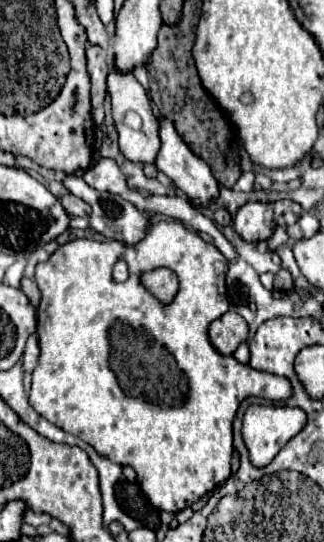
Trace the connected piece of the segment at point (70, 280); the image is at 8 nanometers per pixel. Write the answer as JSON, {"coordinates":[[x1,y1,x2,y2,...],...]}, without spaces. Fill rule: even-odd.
{"coordinates":[[157,221,157,223,153,223,147,229,147,235,139,243,135,243,133,247,125,247,123,243,117,243,117,241,99,243,99,241,91,241,91,239,75,239,71,243,61,245,45,263,39,263,37,269,35,269,35,281,37,281,39,291,41,291,41,303,37,307,37,337,39,337,41,353,39,353,39,363,33,371,33,383,31,383,31,391,29,391,31,407,39,415,43,415,47,421,51,421,53,425,61,427,67,433,77,435,79,439,83,439,85,443,95,447,97,453,101,453,103,457,109,457,113,463,131,465,137,473,139,487,145,493,145,497,149,499,151,507,161,509,161,511,179,513,185,507,191,507,193,503,197,503,205,493,213,491,215,487,223,485,229,479,229,475,231,475,231,453,233,453,231,423,233,423,233,417,237,413,239,403,245,397,259,395,259,397,271,397,273,401,285,401,293,395,293,389,291,389,291,383,289,383,287,377,277,377,277,375,271,375,271,373,255,371,249,365,241,365,235,357,219,355,211,347,209,337,207,337,207,327,219,315,229,311,229,301,227,301,227,295,225,295,225,273,227,273,227,259,223,259,223,255,217,251,217,247,211,245,211,243,205,243,201,237,197,237,183,223,175,223,175,221],[117,259,125,259,125,263,129,267,129,279,125,283,115,283,113,277,111,277,111,271,113,271,113,265,117,263],[161,265,169,267,179,277,179,293,177,293,177,297,171,305,161,305,139,283,139,275,143,271,157,269]]}

